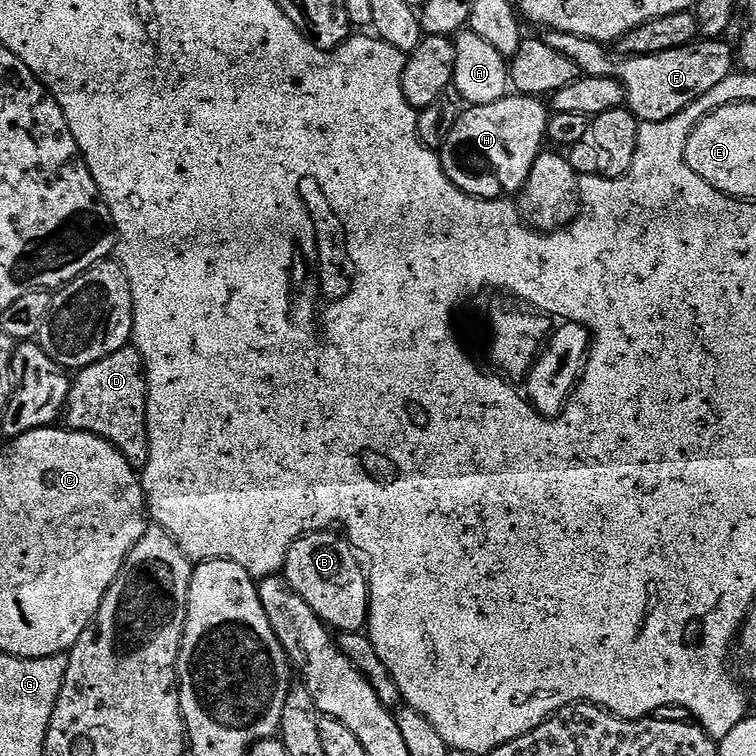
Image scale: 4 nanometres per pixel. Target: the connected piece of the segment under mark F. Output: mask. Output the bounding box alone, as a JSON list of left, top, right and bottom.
[542,29,718,124]

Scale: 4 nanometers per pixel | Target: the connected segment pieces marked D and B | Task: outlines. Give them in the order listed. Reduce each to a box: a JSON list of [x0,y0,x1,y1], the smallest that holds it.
[[67,346,148,466],[282,530,368,633]]

